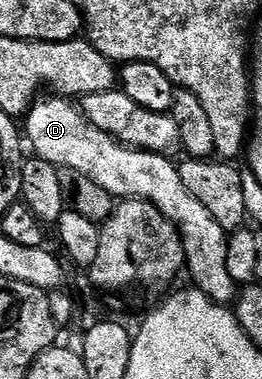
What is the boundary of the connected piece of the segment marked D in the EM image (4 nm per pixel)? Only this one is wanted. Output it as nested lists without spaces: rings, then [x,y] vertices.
[[[39,98],[24,116],[24,122],[26,122],[26,127],[24,123],[24,135],[29,146],[30,143],[34,146],[33,154],[37,158],[53,163],[59,169],[64,167],[76,169],[76,173],[84,173],[84,177],[92,177],[92,181],[96,181],[96,185],[102,186],[103,189],[108,189],[108,193],[113,195],[115,200],[143,199],[154,205],[177,229],[178,236],[182,239],[186,254],[185,270],[188,275],[190,271],[190,279],[194,282],[191,284],[197,290],[203,291],[214,303],[233,304],[240,287],[239,284],[232,281],[232,277],[228,273],[228,245],[226,244],[228,233],[218,224],[216,217],[212,217],[212,213],[208,213],[208,209],[204,209],[204,205],[200,205],[200,201],[196,201],[196,197],[192,197],[192,193],[188,193],[184,181],[180,181],[180,173],[175,160],[170,160],[170,157],[166,155],[157,155],[151,151],[139,151],[136,147],[127,147],[125,143],[119,143],[108,133],[92,126],[83,115],[81,106],[74,104],[73,107],[70,104],[73,102],[69,98],[50,98],[54,99]]]

